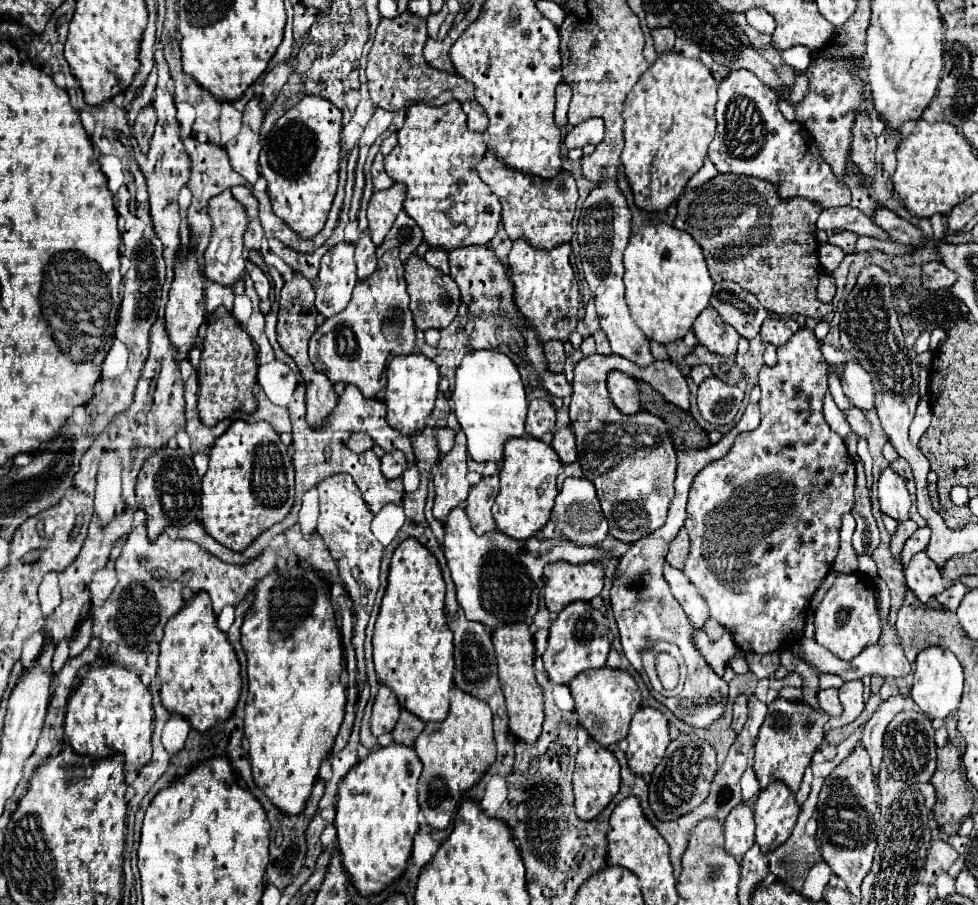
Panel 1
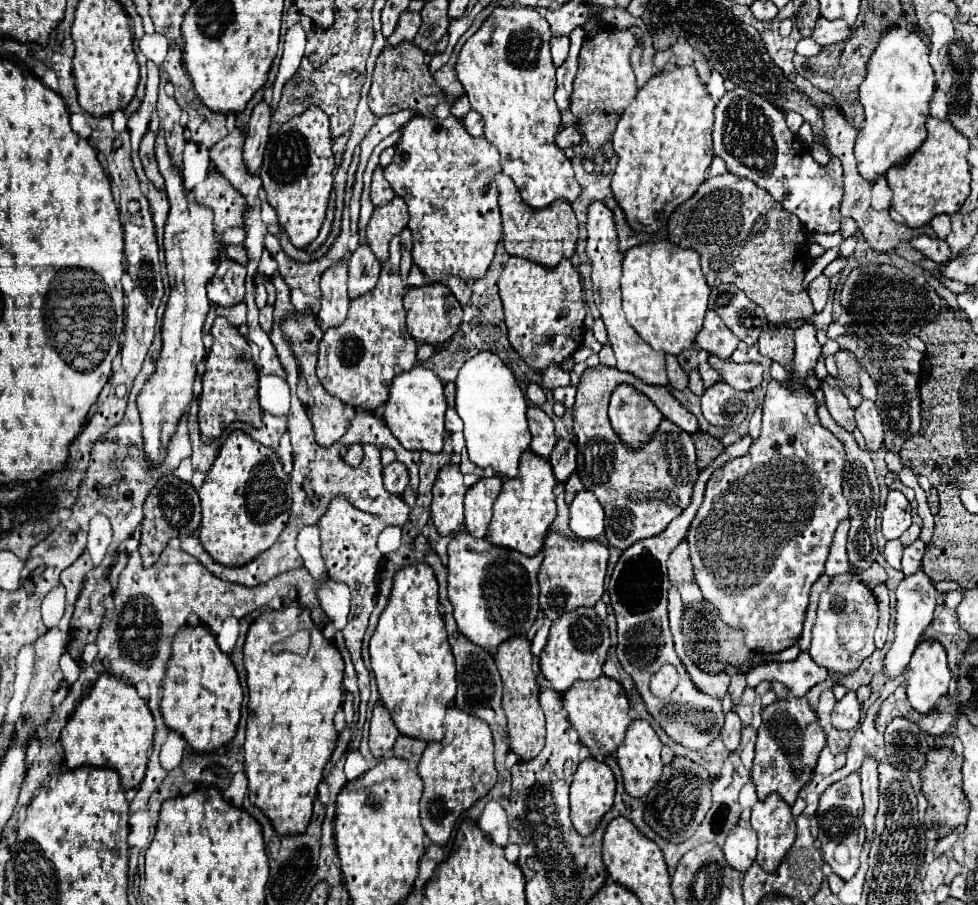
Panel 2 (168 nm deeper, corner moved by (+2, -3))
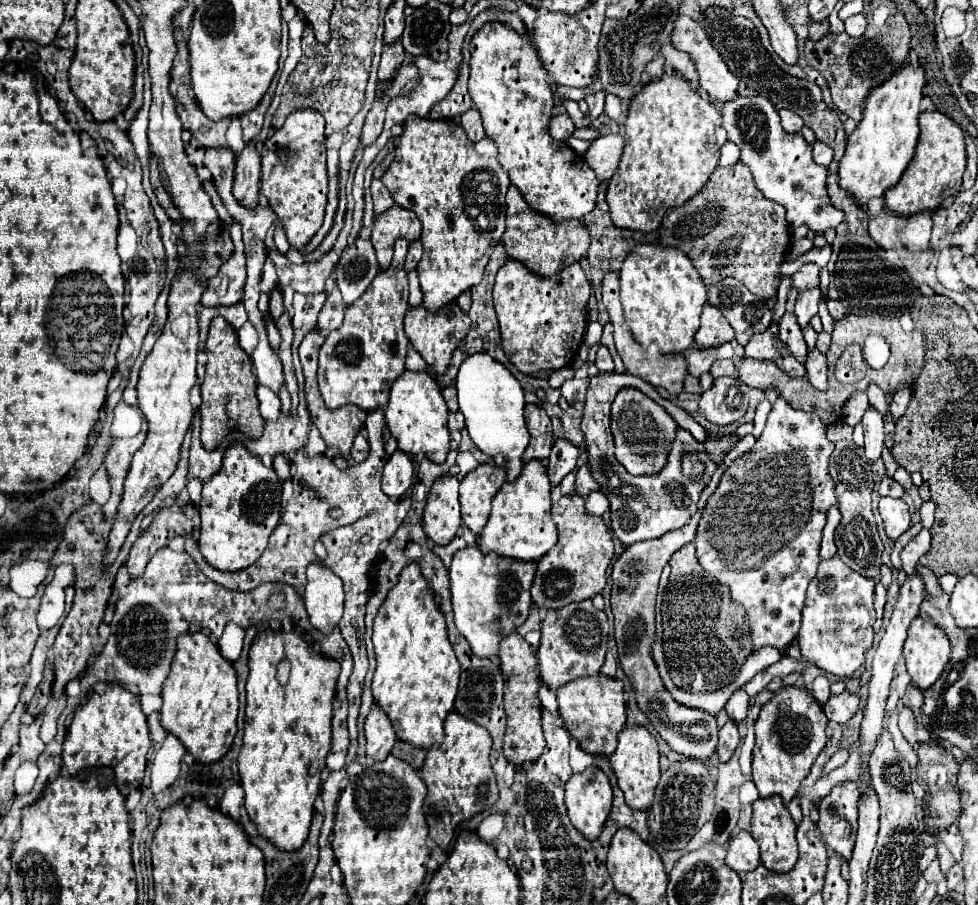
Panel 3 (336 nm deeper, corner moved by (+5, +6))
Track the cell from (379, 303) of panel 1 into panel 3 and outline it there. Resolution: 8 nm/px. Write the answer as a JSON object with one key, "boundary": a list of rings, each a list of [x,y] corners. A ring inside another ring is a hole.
{"boundary":[[[396,239],[394,259],[388,269],[380,271],[364,295],[346,307],[340,329],[330,331],[318,357],[318,389],[330,409],[352,403],[364,411],[384,409],[390,385],[402,375],[408,351],[408,337],[402,321],[408,309],[408,281],[402,261],[406,257],[408,241]]]}

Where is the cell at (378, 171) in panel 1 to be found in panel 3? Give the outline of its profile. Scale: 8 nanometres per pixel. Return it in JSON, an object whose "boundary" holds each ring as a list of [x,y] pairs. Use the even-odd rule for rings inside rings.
{"boundary":[[[372,179],[370,189],[372,189],[372,201],[374,201],[374,211],[376,211],[376,215],[380,215],[382,211],[386,211],[386,209],[390,209],[390,207],[394,205],[392,195],[388,193],[388,189],[382,185],[380,179]]]}

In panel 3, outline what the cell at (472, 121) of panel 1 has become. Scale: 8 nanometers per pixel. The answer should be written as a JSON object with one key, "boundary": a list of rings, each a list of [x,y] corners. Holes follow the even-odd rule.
{"boundary":[[[472,107],[468,109],[462,117],[460,117],[460,123],[466,131],[466,135],[472,139],[472,141],[480,141],[484,137],[484,127],[482,127],[482,121],[480,121],[480,113]]]}

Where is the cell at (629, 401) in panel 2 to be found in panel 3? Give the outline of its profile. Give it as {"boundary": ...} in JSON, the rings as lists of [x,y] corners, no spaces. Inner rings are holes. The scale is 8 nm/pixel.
{"boundary":[[[620,389],[612,403],[612,435],[616,443],[616,457],[622,465],[634,473],[656,473],[666,461],[666,449],[674,435],[676,421],[656,401],[644,395],[640,389]]]}

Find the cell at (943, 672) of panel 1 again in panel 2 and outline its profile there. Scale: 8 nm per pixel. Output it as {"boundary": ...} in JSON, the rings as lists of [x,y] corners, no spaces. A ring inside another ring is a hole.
{"boundary":[[[923,638],[907,664],[907,700],[909,704],[927,714],[935,708],[941,696],[947,694],[951,670],[947,664],[945,648],[933,640]]]}

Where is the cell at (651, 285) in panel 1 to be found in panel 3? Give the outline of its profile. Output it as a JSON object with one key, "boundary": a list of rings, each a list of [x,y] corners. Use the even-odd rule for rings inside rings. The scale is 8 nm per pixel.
{"boundary":[[[642,243],[636,245],[622,263],[620,301],[634,339],[640,345],[654,347],[660,353],[680,353],[694,343],[700,311],[706,303],[706,285],[690,257],[680,249]]]}

